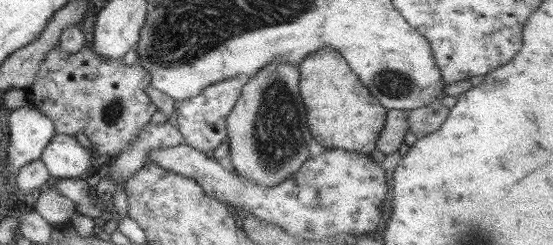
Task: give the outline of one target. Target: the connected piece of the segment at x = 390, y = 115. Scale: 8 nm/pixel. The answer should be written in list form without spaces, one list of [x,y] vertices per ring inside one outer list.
[[[387,109],[382,130],[375,142],[375,151],[382,155],[397,152],[404,134],[410,131],[406,114],[408,111],[405,110]]]

